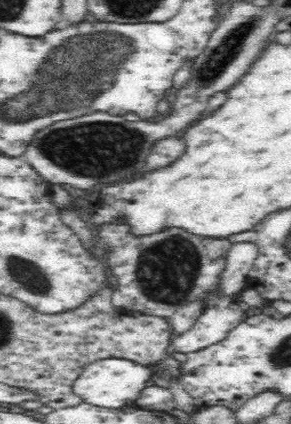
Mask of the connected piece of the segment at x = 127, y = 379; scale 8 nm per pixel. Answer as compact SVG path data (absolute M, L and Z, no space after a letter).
M108 357L83 366L81 371L69 382L69 391L77 396L80 402L97 407L133 406L139 397L140 390L146 386L153 371L154 369L150 366L132 360L124 360L122 357Z

